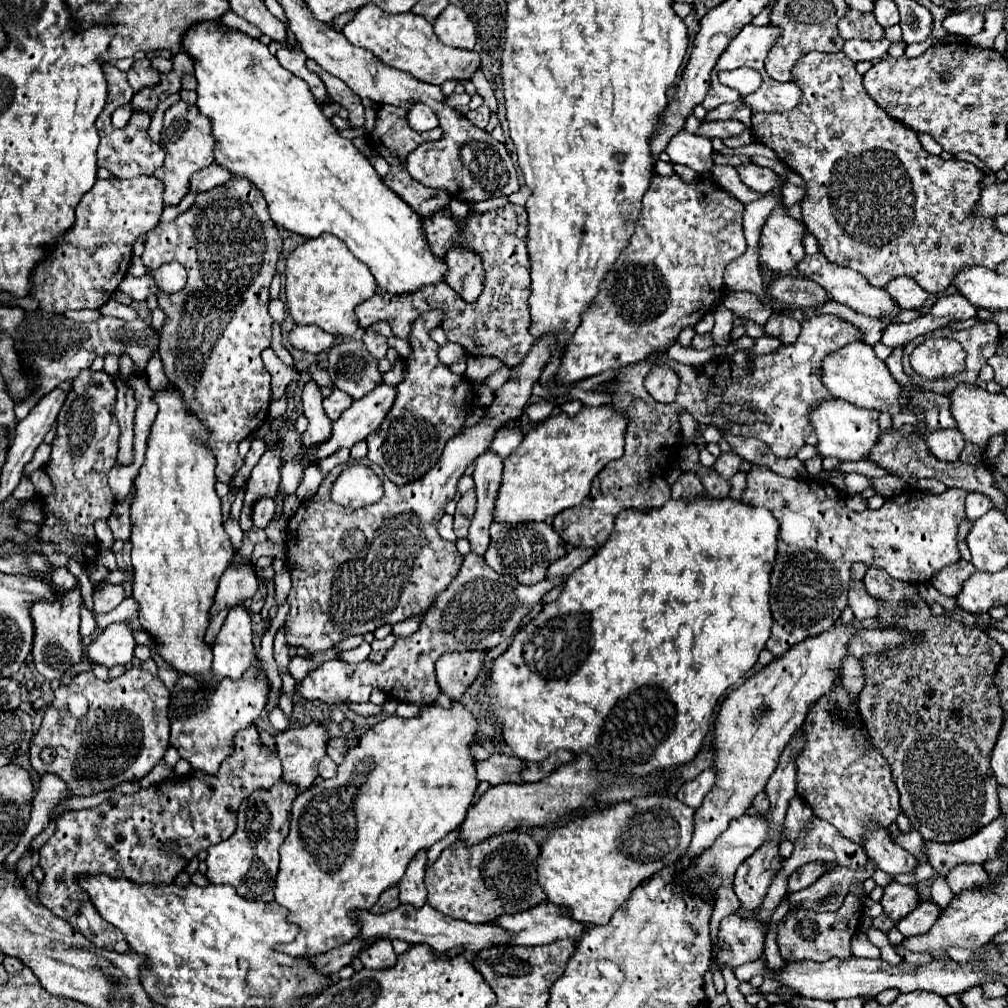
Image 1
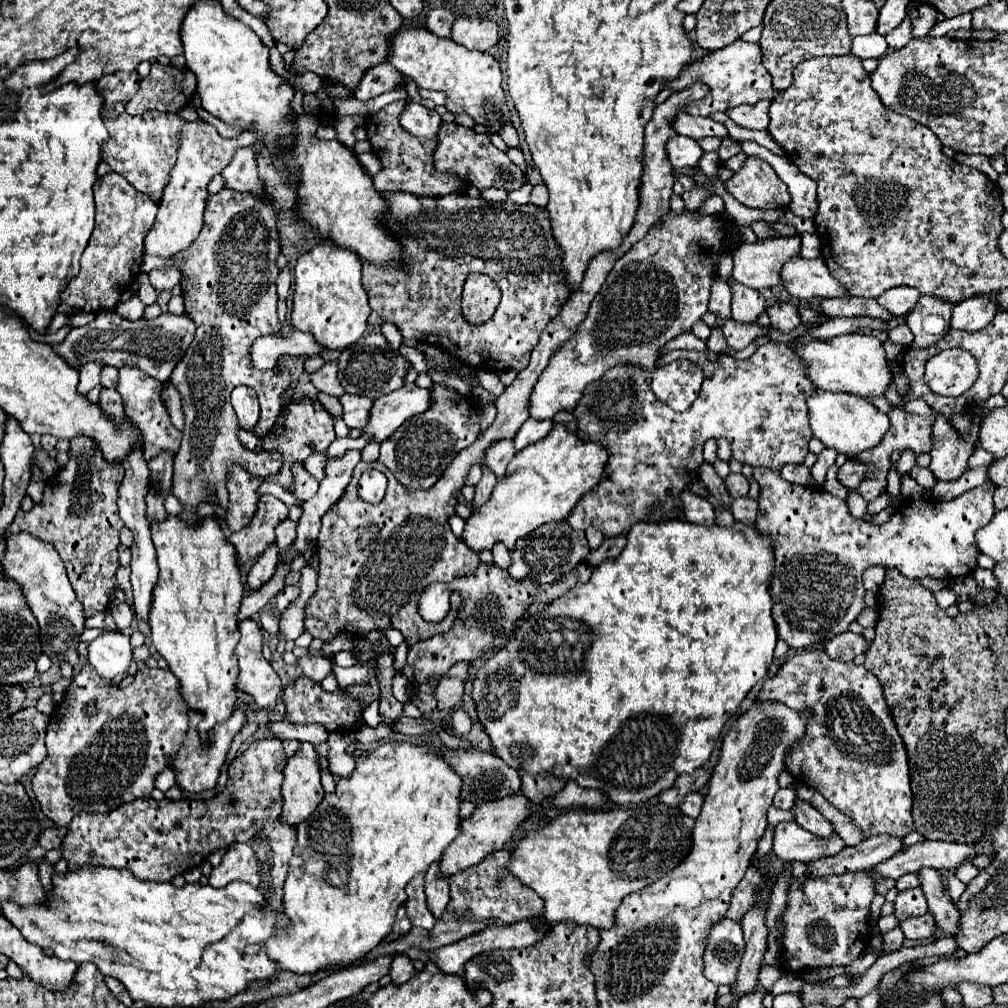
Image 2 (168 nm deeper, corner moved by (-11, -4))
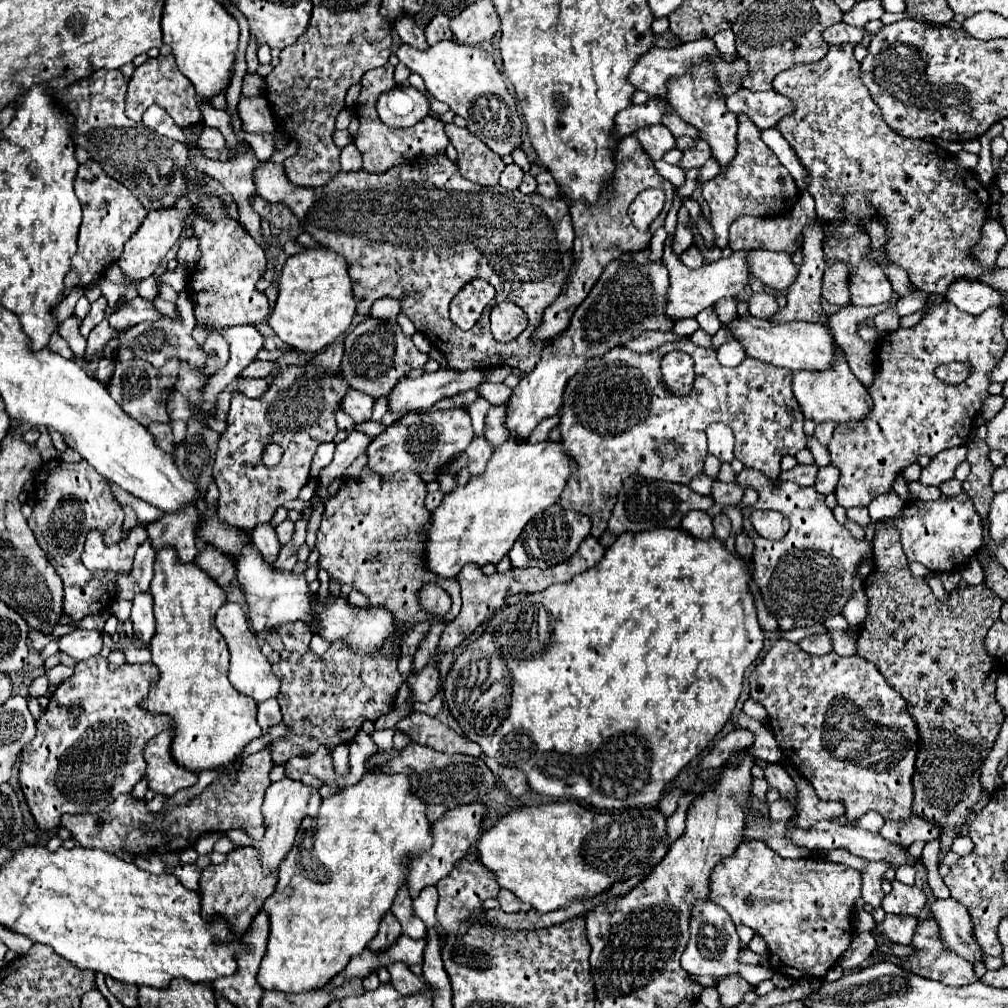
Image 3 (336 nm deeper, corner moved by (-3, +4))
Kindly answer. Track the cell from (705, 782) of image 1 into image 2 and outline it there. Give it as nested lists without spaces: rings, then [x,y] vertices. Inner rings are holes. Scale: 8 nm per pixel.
[[[689,793],[689,795],[683,799],[681,811],[687,813],[687,817],[697,819],[697,815],[699,815],[699,811],[701,811],[701,805],[703,805],[703,795],[699,795],[699,793]]]

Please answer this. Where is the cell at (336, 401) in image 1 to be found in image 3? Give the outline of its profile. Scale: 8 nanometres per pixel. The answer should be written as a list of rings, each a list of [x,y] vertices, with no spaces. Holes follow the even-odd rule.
[[[349,389],[347,395],[343,397],[341,409],[343,409],[349,417],[353,417],[357,423],[363,423],[363,421],[369,421],[369,417],[371,417],[373,401],[375,401],[375,399],[367,397],[365,393],[355,391],[355,389]]]

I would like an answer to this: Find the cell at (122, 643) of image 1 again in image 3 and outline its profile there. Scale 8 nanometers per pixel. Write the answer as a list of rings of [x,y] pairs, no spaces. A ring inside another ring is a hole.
[[[75,629],[59,639],[59,651],[71,655],[77,661],[87,661],[101,653],[103,631],[99,629]]]

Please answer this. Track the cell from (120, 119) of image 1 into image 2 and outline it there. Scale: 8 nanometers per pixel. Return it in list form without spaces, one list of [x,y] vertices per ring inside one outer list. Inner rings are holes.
[[[151,63],[151,73],[141,81],[139,93],[125,105],[129,115],[143,115],[145,111],[181,111],[187,103],[191,103],[191,95],[195,93],[195,75],[187,67],[175,67],[173,65],[159,65]]]

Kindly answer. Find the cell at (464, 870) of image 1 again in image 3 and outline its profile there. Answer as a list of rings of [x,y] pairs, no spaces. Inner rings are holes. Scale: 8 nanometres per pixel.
[[[501,889],[501,891],[499,891],[497,901],[499,901],[499,907],[501,907],[503,911],[507,911],[507,913],[519,913],[519,911],[529,911],[529,909],[531,909],[531,905],[519,901],[519,899],[515,897],[515,893],[509,893],[507,889]]]

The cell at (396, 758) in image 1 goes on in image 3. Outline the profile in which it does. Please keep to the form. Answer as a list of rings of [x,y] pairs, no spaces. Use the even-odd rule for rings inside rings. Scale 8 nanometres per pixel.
[[[367,769],[359,783],[341,787],[335,795],[323,799],[317,817],[305,817],[305,821],[301,823],[301,827],[297,831],[297,837],[295,837],[295,843],[293,843],[291,851],[287,853],[287,857],[279,865],[279,883],[277,883],[277,889],[273,893],[273,897],[267,899],[265,905],[263,905],[263,911],[269,915],[269,939],[267,939],[265,957],[261,961],[261,969],[259,969],[259,975],[257,975],[257,981],[259,981],[259,985],[263,989],[277,989],[277,991],[285,991],[285,993],[301,993],[301,991],[309,991],[309,989],[319,989],[331,977],[335,977],[337,973],[341,973],[345,969],[345,965],[349,963],[351,957],[359,955],[367,947],[367,943],[379,931],[379,923],[381,923],[383,915],[391,909],[393,899],[397,895],[397,889],[405,883],[405,879],[409,875],[409,861],[413,857],[419,857],[421,853],[425,853],[433,845],[431,821],[427,819],[425,811],[427,811],[427,803],[417,793],[413,793],[411,781],[409,781],[407,775],[403,775],[403,773],[379,773],[375,769]],[[311,855],[321,865],[311,865]]]

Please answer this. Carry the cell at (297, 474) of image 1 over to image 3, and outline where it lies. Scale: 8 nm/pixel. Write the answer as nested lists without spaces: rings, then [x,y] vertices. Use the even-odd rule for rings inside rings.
[[[368,421],[359,425],[356,424],[354,426],[354,430],[355,429],[368,434],[371,437],[375,437],[380,435],[386,429],[386,427],[383,426],[380,422]]]

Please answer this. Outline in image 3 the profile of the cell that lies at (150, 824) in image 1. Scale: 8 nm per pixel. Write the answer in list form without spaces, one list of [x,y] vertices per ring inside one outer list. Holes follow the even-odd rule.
[[[265,745],[261,751],[253,755],[245,755],[237,777],[231,781],[229,777],[221,777],[213,781],[205,791],[183,805],[165,807],[161,813],[151,813],[147,809],[145,799],[135,799],[131,793],[119,795],[107,809],[97,815],[63,815],[61,827],[71,831],[71,839],[79,847],[87,849],[105,849],[107,853],[129,853],[131,857],[137,855],[153,855],[153,853],[169,853],[173,851],[171,843],[163,839],[199,839],[201,835],[213,831],[229,831],[229,829],[243,829],[251,839],[261,839],[265,833],[261,805],[263,793],[271,785],[269,771],[273,767],[271,759],[271,745]]]

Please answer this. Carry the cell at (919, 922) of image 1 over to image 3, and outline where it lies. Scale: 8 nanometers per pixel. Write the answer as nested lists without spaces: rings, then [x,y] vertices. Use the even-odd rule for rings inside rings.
[[[887,915],[885,921],[875,927],[875,933],[883,933],[893,943],[909,945],[911,937],[917,929],[917,923],[919,923],[919,919],[911,917],[911,915]]]

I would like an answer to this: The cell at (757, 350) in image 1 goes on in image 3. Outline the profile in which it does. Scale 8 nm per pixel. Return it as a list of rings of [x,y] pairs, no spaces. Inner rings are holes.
[[[891,309],[877,313],[871,321],[873,321],[873,327],[875,327],[881,335],[887,335],[887,333],[891,333],[891,331],[895,331],[895,329],[899,327],[899,315],[891,313]]]

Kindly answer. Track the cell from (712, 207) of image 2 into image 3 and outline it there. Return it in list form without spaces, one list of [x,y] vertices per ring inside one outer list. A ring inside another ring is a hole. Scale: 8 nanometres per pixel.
[[[668,236],[665,241],[663,259],[667,261],[667,269],[671,273],[671,289],[669,289],[669,301],[667,301],[667,315],[675,319],[695,317],[705,307],[717,303],[723,297],[735,297],[739,291],[743,291],[749,285],[751,271],[747,265],[747,255],[751,251],[733,251],[729,257],[721,257],[719,261],[709,263],[703,269],[691,269],[683,265],[679,255],[671,247],[673,237]]]

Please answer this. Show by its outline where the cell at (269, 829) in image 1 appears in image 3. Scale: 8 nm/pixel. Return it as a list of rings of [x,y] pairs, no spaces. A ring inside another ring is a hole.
[[[253,847],[235,849],[227,853],[227,859],[221,865],[209,865],[201,873],[203,889],[203,913],[223,913],[229,921],[235,921],[239,929],[247,929],[255,915],[261,911],[267,897],[275,893],[277,875],[265,873],[261,865],[261,853]]]

